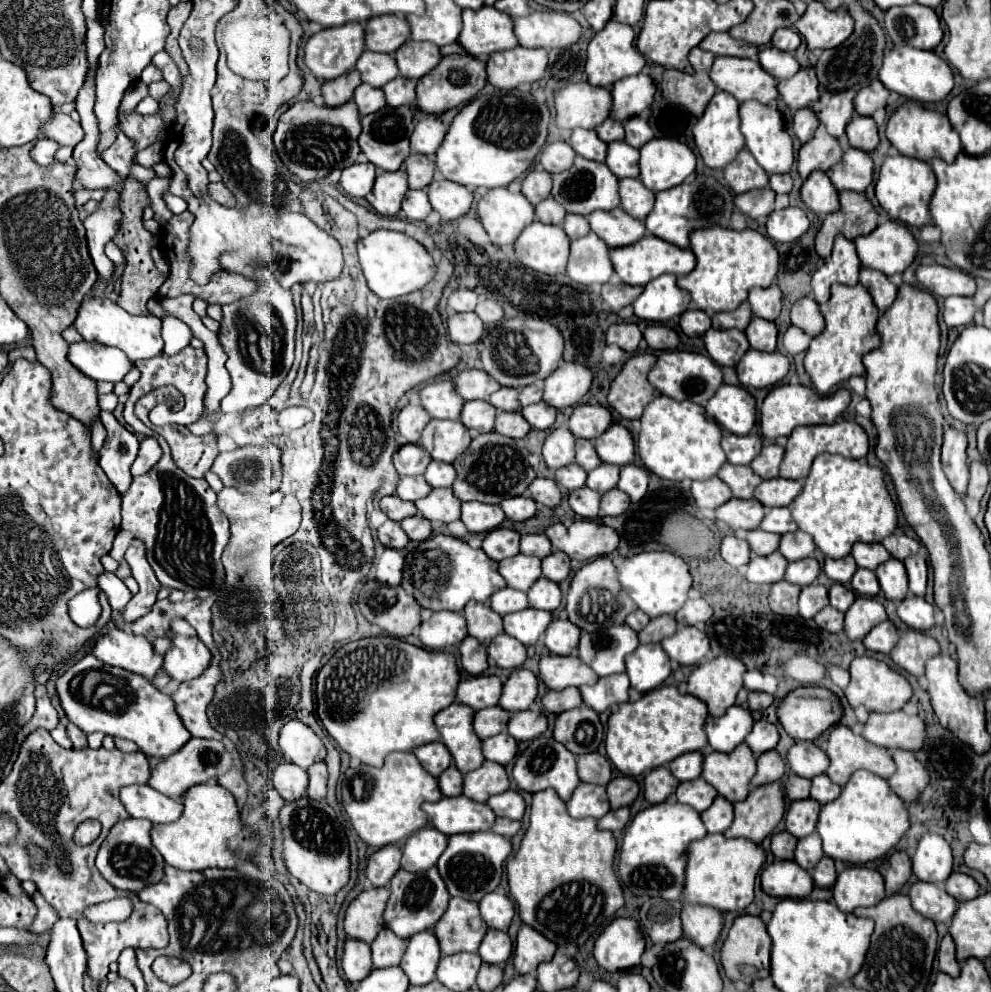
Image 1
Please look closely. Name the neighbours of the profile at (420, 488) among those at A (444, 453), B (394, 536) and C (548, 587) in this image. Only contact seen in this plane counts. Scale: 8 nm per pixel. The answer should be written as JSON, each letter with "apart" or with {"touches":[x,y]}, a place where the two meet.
{"A":"apart","B":"apart","C":"apart"}

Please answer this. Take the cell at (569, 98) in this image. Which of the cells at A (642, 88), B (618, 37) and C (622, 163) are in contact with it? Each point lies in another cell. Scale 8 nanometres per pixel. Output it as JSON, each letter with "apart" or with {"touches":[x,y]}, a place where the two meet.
{"A":{"touches":[612,102]},"B":{"touches":[598,86]},"C":"apart"}

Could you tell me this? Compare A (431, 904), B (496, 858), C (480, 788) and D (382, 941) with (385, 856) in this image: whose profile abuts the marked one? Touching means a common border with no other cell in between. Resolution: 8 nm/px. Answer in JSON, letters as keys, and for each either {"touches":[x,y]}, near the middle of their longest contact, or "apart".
{"A":{"touches":[392,876]},"B":"apart","C":"apart","D":"apart"}

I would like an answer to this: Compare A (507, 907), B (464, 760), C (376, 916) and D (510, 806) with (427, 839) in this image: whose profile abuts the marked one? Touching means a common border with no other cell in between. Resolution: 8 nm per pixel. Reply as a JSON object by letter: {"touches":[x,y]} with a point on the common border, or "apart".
{"A":"apart","B":"apart","C":"apart","D":"apart"}

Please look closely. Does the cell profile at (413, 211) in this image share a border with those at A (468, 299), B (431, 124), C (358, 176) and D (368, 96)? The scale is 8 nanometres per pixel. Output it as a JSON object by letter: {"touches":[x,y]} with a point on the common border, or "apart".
{"A":"apart","B":"apart","C":"apart","D":"apart"}

